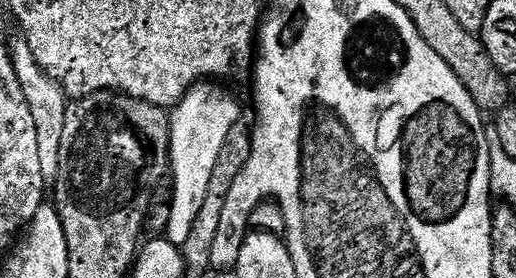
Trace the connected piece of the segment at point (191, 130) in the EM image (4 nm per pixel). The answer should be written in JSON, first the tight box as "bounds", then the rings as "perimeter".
{"bounds":[165,80,240,247],"perimeter":[[[214,80],[197,82],[183,96],[178,105],[169,111],[170,115],[170,163],[169,169],[174,176],[174,199],[170,202],[170,219],[166,222],[165,237],[177,247],[182,247],[188,240],[188,232],[192,232],[192,224],[196,224],[196,216],[200,216],[200,207],[204,205],[204,196],[208,196],[208,180],[212,180],[212,168],[216,168],[216,156],[220,156],[220,148],[224,148],[224,140],[228,132],[232,132],[232,124],[240,120],[238,102],[225,90],[225,85]]]}

